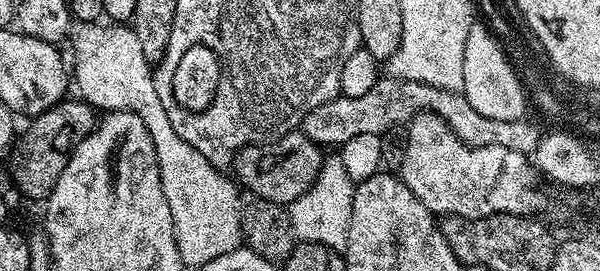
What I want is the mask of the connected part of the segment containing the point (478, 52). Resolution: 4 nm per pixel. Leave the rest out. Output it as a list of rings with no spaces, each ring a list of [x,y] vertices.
[[[475,23],[471,31],[467,31],[467,48],[463,51],[461,92],[465,94],[467,103],[471,103],[471,107],[475,107],[479,115],[487,115],[487,119],[520,121],[526,116],[526,92],[518,70],[505,54],[496,34],[485,23]]]

